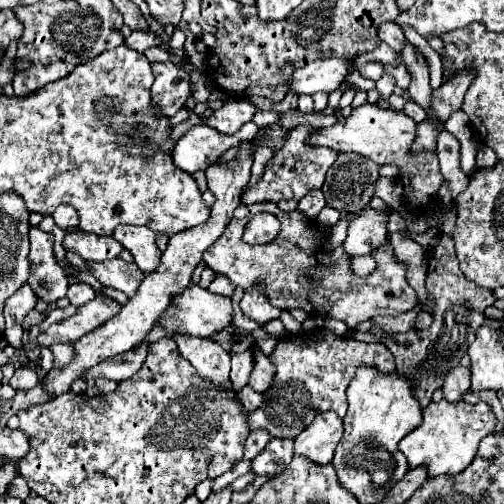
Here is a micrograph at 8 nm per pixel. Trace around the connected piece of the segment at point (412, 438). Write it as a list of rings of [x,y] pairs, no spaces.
[[[442,398],[440,402],[430,402],[422,410],[422,424],[400,440],[400,450],[408,458],[410,468],[426,464],[430,478],[440,474],[458,474],[470,466],[470,462],[476,456],[480,440],[492,434],[494,428],[496,416],[486,402],[466,404],[460,400],[448,404]]]

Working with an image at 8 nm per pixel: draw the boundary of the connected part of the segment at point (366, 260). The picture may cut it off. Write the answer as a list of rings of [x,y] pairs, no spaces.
[[[358,256],[358,258],[350,260],[350,266],[352,266],[354,274],[366,276],[366,274],[372,274],[372,270],[376,270],[376,260],[370,256]]]

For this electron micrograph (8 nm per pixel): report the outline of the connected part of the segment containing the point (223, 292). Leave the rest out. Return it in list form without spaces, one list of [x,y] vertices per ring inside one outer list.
[[[218,274],[216,276],[216,280],[208,286],[208,292],[212,292],[212,294],[220,294],[220,296],[228,296],[228,298],[232,298],[232,294],[234,294],[234,284],[226,278],[226,276],[222,276],[222,274]]]

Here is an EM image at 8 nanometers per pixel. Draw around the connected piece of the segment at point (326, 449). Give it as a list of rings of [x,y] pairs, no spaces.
[[[328,410],[316,414],[312,424],[294,438],[294,454],[302,454],[316,464],[328,464],[334,456],[336,444],[342,438],[342,432],[344,426],[336,412]]]

